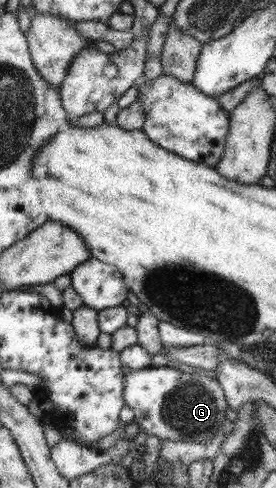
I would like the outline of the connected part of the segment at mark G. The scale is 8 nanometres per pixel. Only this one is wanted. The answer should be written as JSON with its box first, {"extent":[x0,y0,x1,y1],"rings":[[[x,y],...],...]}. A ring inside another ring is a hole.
{"extent":[123,367,227,441],"rings":[[[150,367],[131,371],[124,376],[123,386],[124,404],[135,415],[133,422],[139,426],[142,436],[155,436],[160,441],[209,441],[226,421],[224,411],[227,399],[220,382],[212,374],[196,371],[188,375],[171,367]]]}

